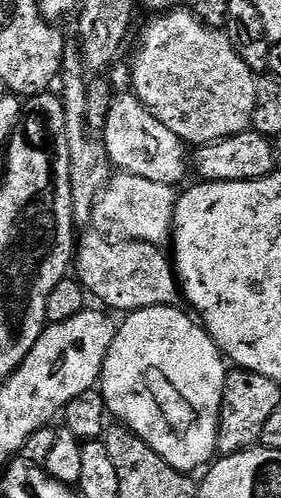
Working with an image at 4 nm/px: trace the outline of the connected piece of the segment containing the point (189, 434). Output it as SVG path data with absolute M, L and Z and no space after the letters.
M172 305L132 311L126 317L129 319L120 323L100 385L106 399L114 403L123 401L128 394L142 394L145 399L132 433L145 439L177 470L193 472L196 466L208 467L219 450L227 358L196 317L188 318L177 309Z

